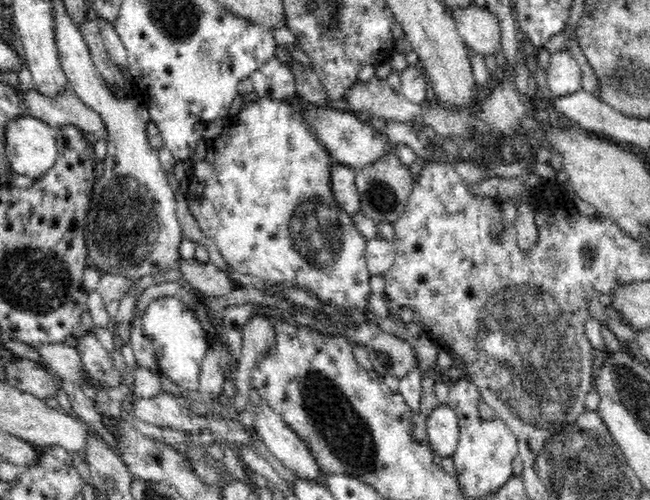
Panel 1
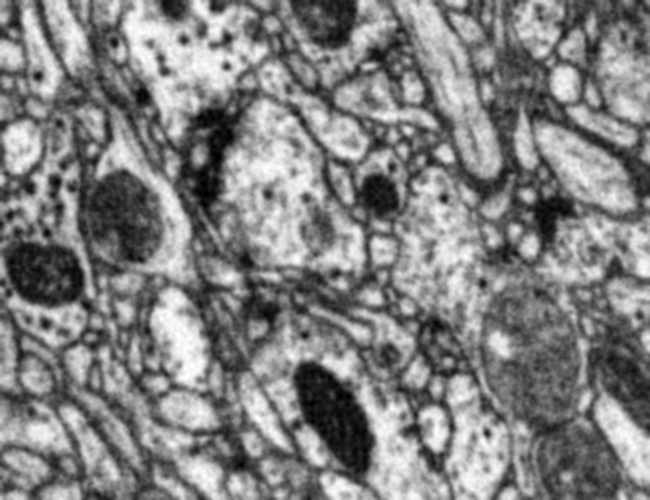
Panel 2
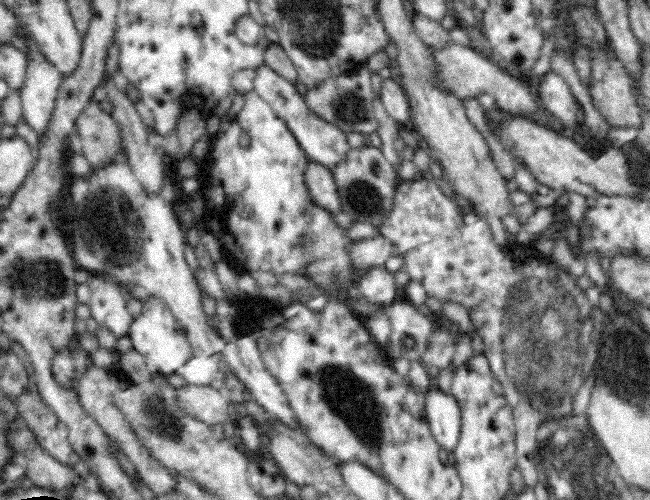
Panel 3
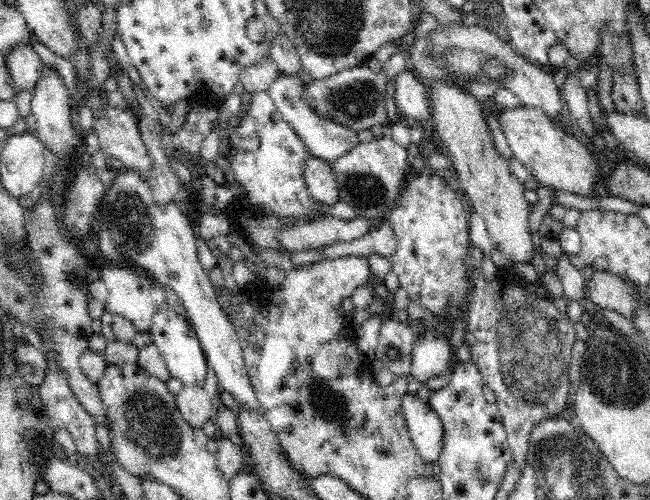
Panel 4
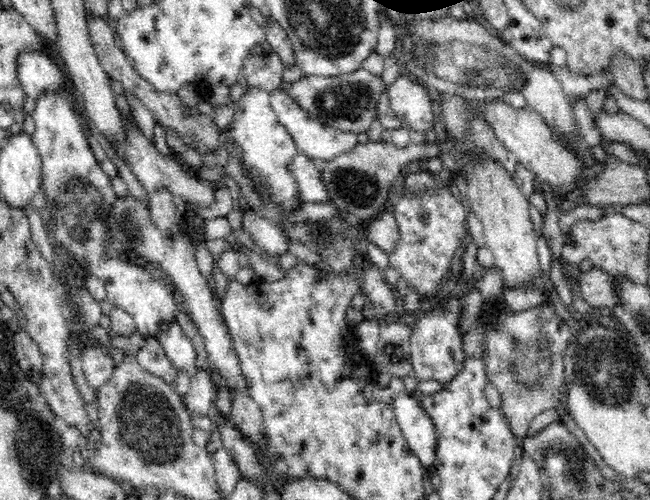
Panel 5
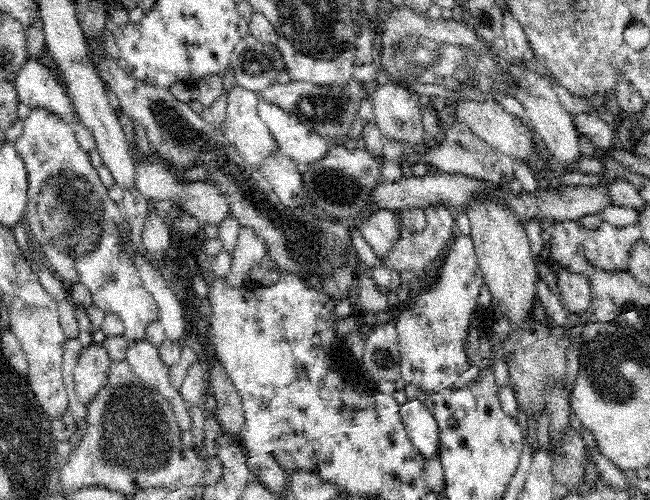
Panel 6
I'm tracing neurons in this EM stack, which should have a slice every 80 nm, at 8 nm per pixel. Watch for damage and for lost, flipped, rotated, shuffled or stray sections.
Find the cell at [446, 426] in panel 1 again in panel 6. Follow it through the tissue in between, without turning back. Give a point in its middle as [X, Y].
[420, 427]

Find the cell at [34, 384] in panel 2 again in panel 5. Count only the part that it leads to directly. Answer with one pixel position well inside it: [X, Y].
[30, 360]

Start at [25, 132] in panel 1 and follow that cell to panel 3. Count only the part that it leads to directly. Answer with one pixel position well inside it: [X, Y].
[11, 163]

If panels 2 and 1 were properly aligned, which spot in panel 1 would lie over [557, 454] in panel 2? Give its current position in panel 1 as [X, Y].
[561, 453]

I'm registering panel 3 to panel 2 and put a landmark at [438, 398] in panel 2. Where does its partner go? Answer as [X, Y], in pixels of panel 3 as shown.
[452, 387]

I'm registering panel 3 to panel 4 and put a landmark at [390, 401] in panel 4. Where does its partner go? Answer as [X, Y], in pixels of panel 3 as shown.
[407, 391]

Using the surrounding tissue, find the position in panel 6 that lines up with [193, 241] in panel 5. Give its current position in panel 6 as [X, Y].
[183, 244]

